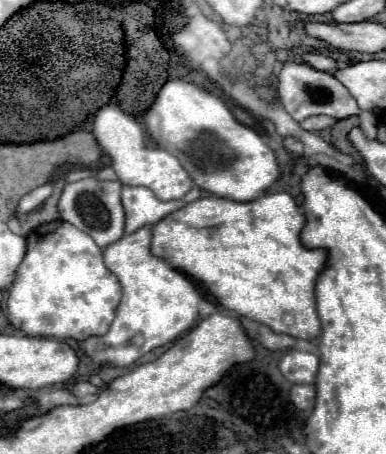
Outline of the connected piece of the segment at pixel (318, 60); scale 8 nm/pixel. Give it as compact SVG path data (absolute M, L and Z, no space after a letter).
M303 53L303 61L309 63L317 71L335 71L337 63L331 57L325 57L321 53Z

